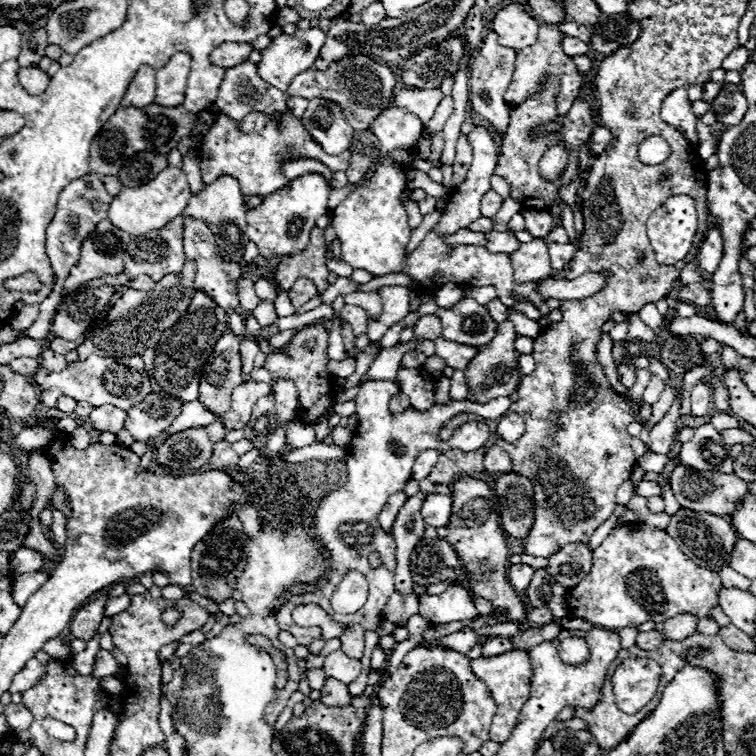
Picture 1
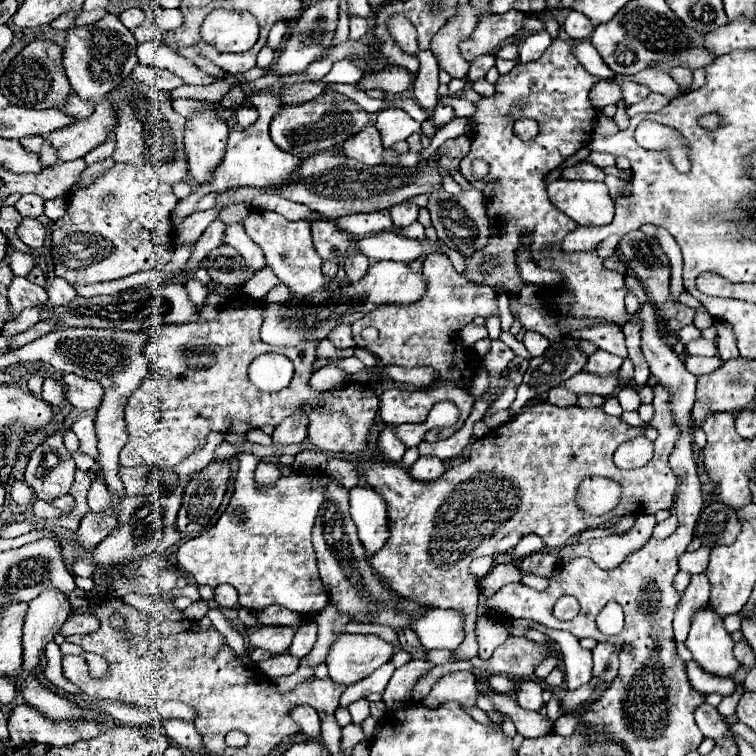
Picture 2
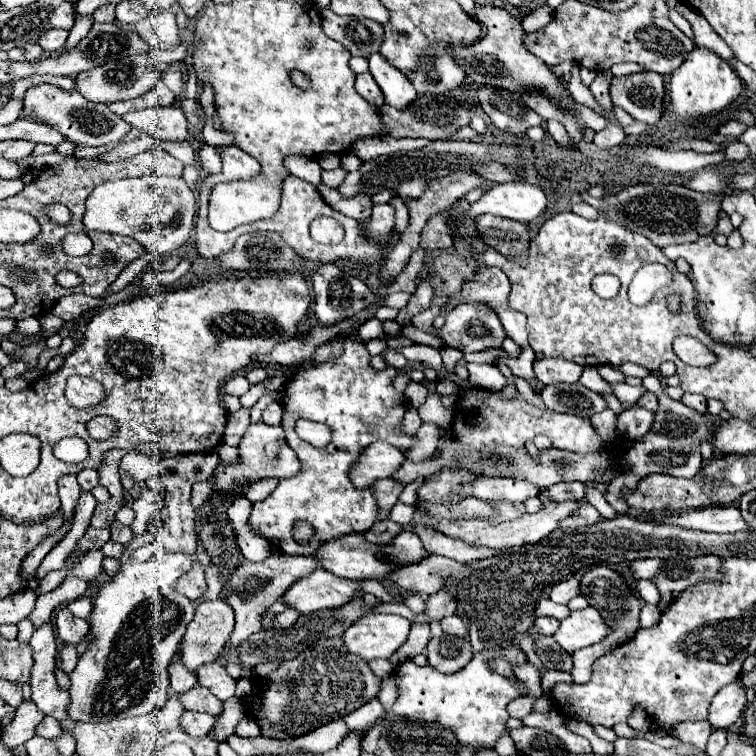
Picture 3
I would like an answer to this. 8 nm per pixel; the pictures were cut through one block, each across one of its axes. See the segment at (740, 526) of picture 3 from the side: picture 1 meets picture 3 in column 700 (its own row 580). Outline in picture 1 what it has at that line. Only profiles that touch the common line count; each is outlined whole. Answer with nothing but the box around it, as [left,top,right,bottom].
[508,564,534,592]

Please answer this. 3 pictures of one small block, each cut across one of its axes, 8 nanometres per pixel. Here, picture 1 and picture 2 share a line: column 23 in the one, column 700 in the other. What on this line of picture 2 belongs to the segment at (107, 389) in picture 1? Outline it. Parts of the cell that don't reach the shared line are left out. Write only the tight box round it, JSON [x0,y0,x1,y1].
[686,356,723,376]

